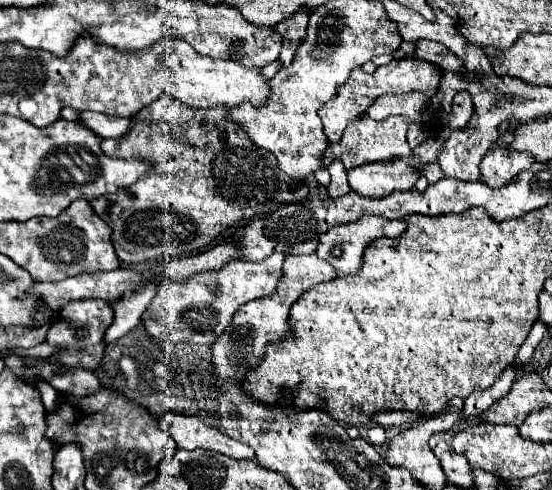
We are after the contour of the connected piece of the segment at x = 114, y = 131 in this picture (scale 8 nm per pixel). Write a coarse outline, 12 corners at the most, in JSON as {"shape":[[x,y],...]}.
{"shape":[[80,112],[76,122],[100,138],[120,138],[130,118]]}

